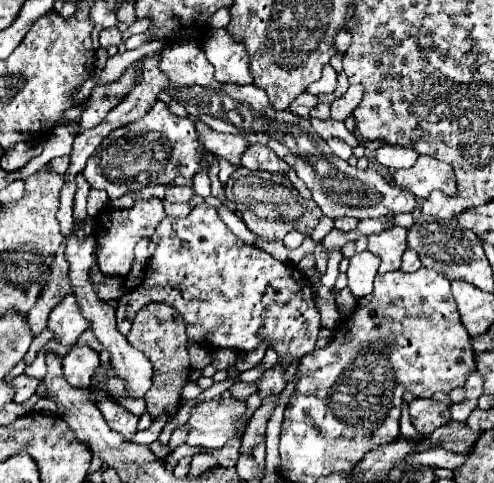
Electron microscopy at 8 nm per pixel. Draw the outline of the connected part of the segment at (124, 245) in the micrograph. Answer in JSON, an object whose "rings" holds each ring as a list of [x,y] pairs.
{"rings":[[[148,199],[148,201],[138,201],[132,209],[124,211],[104,211],[98,221],[96,221],[96,259],[98,267],[104,275],[110,277],[126,277],[132,261],[134,261],[134,247],[140,239],[150,239],[156,225],[166,217],[162,201],[160,199]]]}

